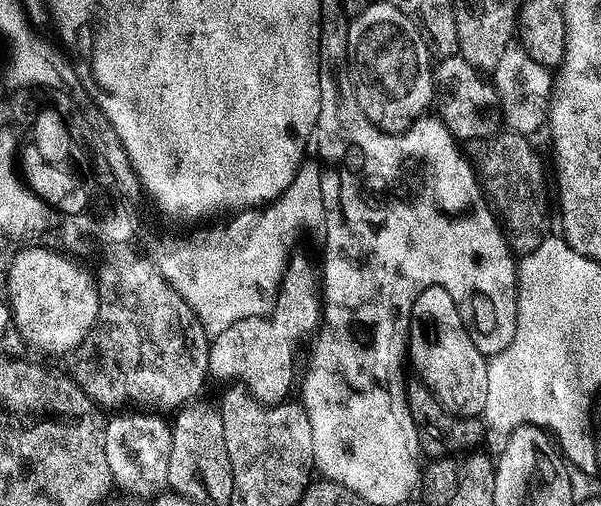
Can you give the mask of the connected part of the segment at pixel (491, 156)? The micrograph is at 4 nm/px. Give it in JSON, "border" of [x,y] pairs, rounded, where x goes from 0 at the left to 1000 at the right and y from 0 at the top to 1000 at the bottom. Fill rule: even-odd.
{"border":[[[855,261],[835,263],[825,277],[815,279],[810,298],[794,312],[794,342],[804,379],[817,401],[837,462],[852,496],[869,506],[887,498],[907,466],[903,445],[910,431],[910,352],[903,346],[903,324],[890,306],[879,275]]]}

